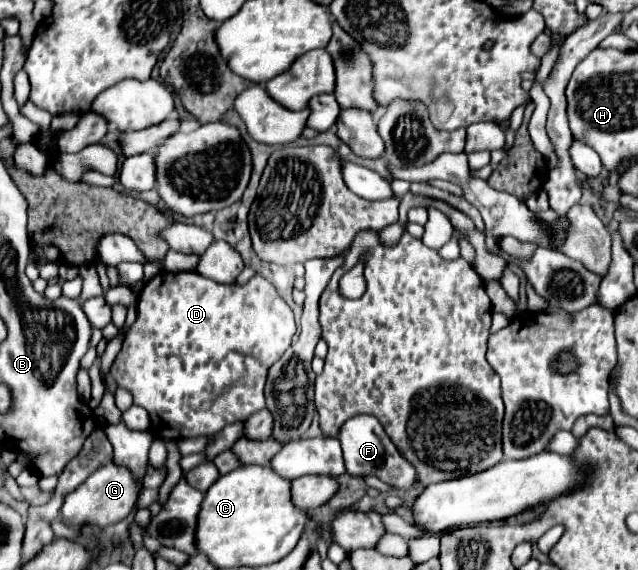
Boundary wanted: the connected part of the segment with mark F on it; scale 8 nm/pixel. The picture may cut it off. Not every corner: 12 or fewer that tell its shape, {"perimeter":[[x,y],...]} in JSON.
{"perimeter":[[349,417],[337,439],[353,477],[417,483],[375,417]]}

